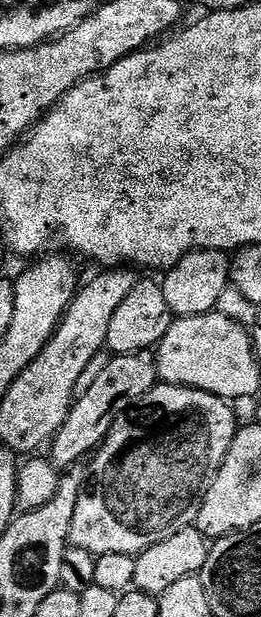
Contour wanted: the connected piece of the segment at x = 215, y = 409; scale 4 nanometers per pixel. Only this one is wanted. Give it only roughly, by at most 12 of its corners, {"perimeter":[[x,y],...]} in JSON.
{"perimeter":[[156,384],[118,417],[70,544],[135,557],[194,526],[237,432]]}

